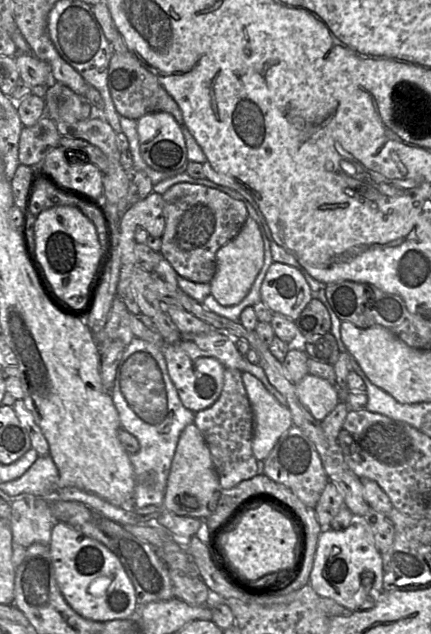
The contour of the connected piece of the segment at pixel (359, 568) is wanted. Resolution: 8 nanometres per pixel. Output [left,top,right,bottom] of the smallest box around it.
[310,517,383,611]

